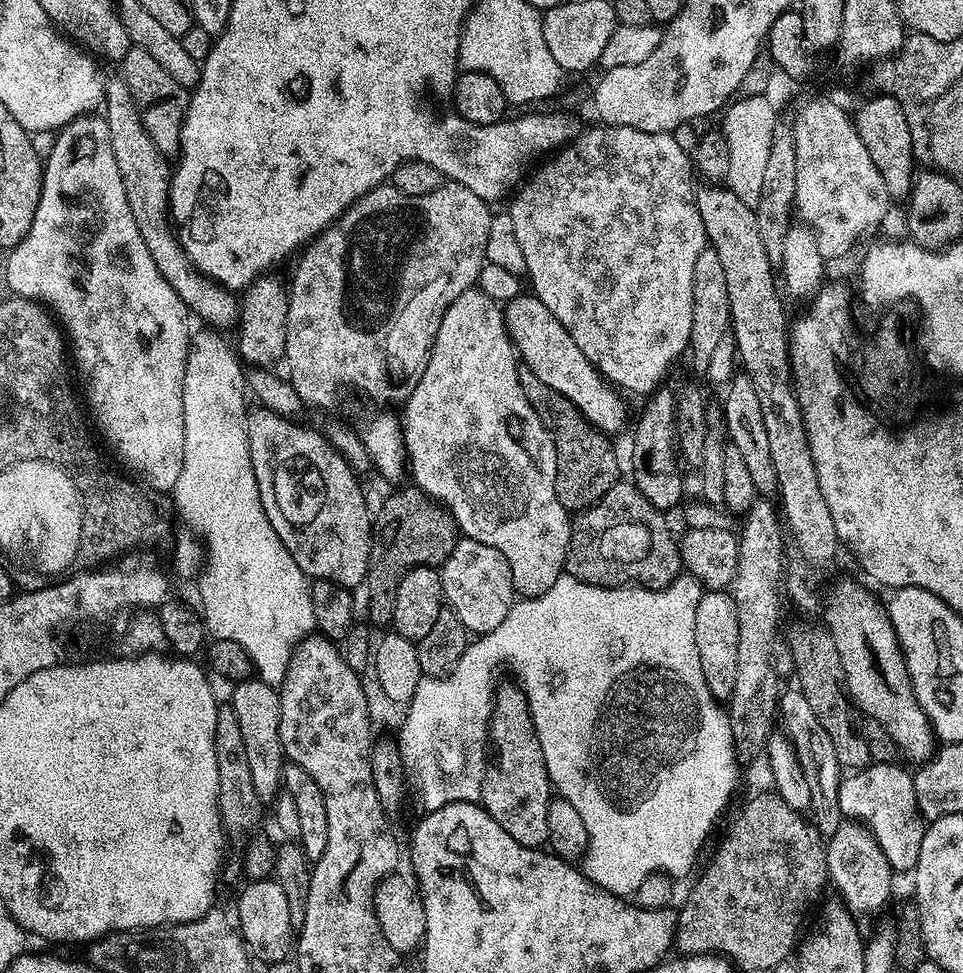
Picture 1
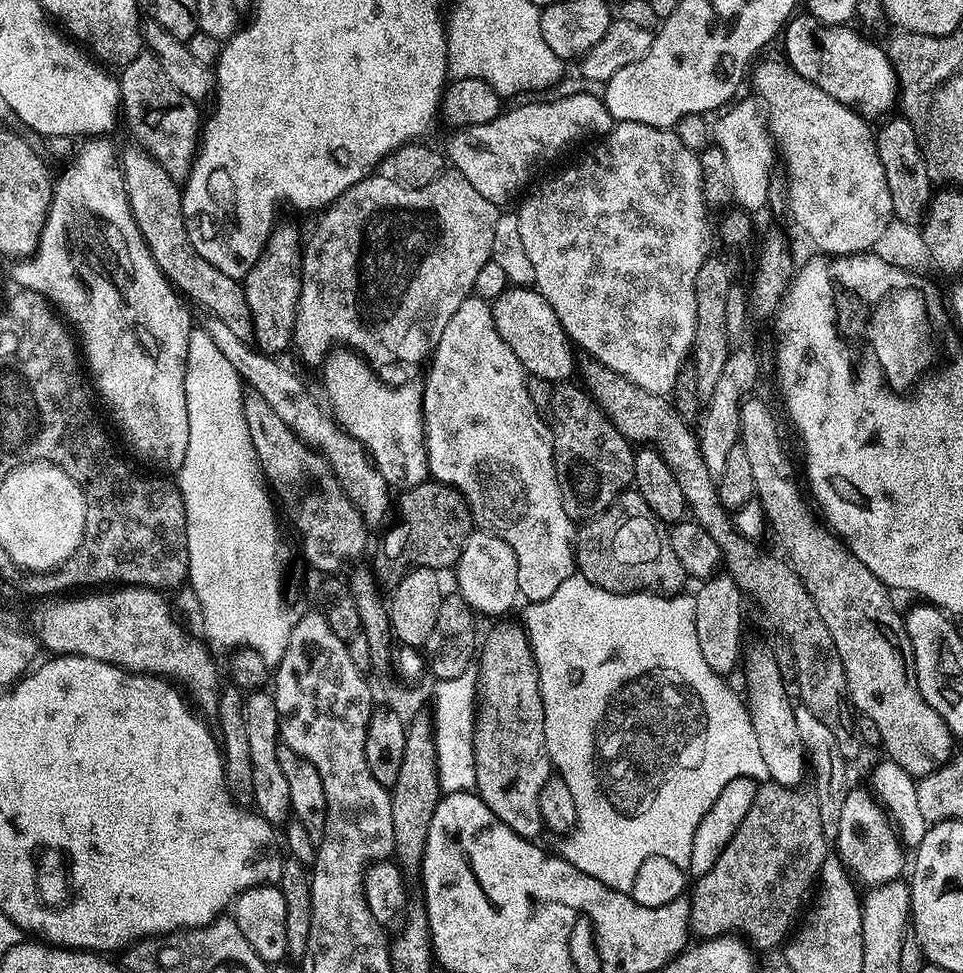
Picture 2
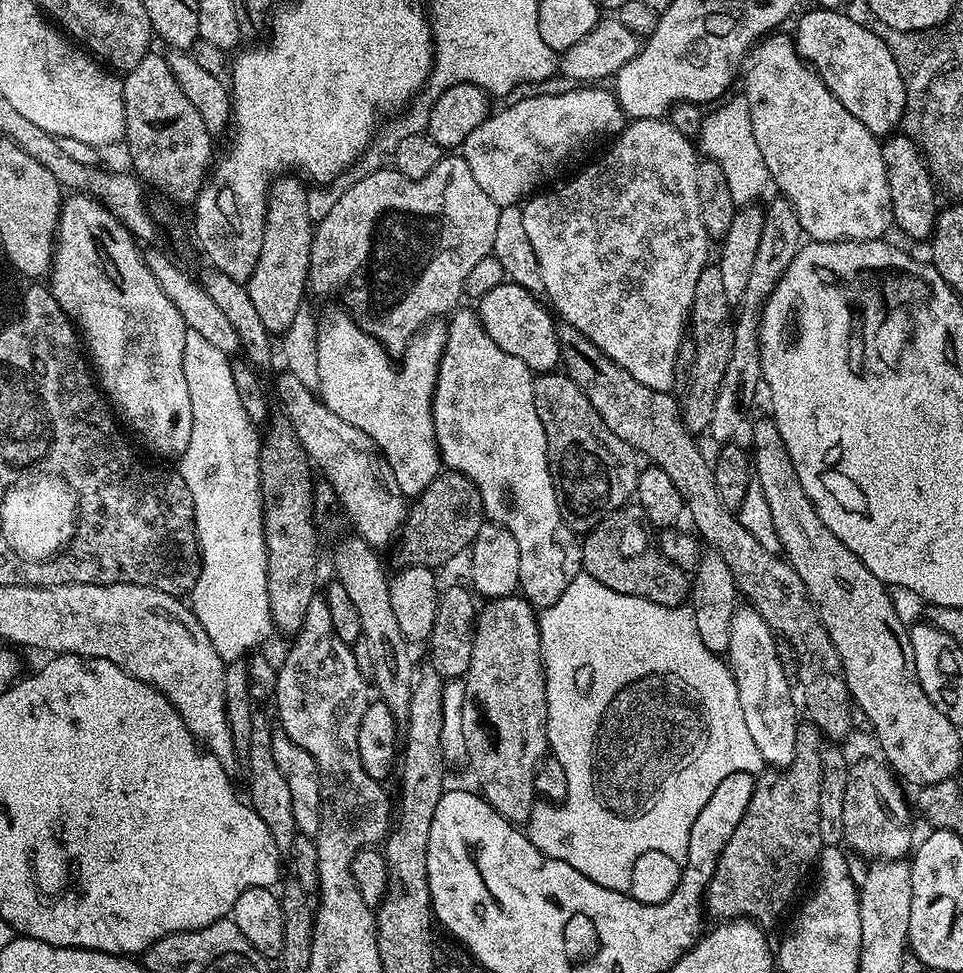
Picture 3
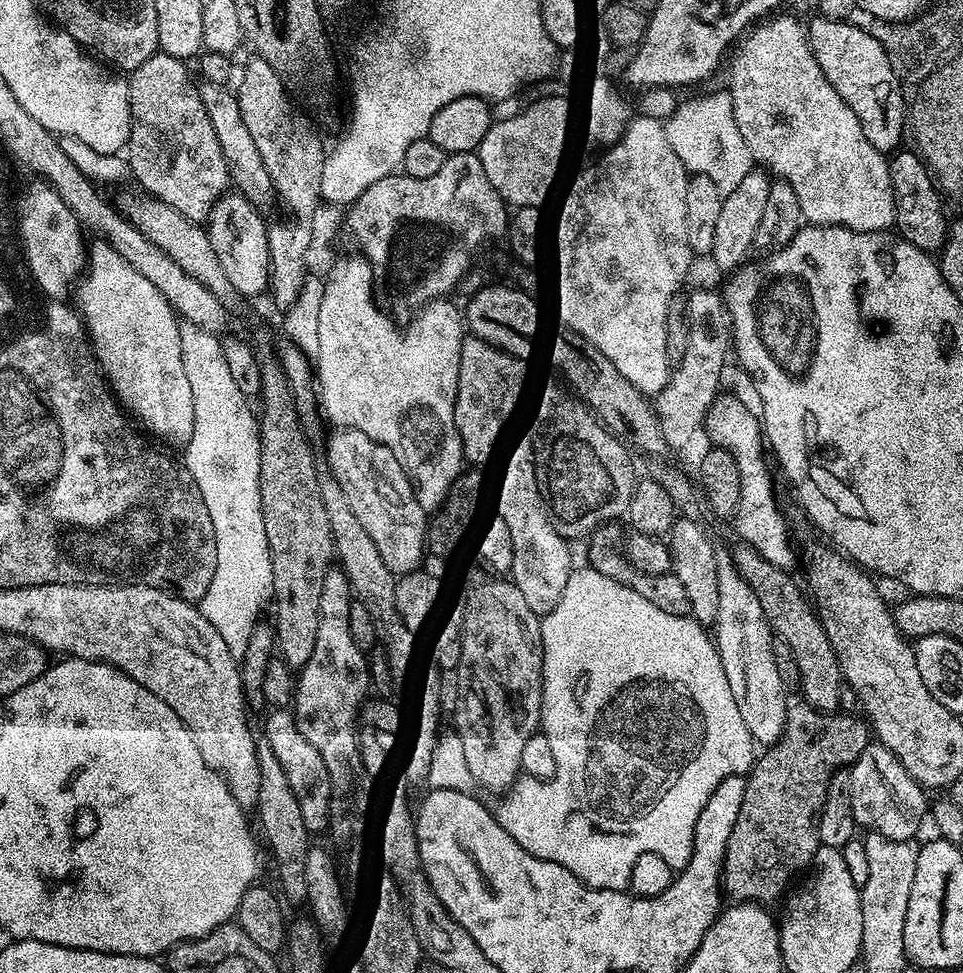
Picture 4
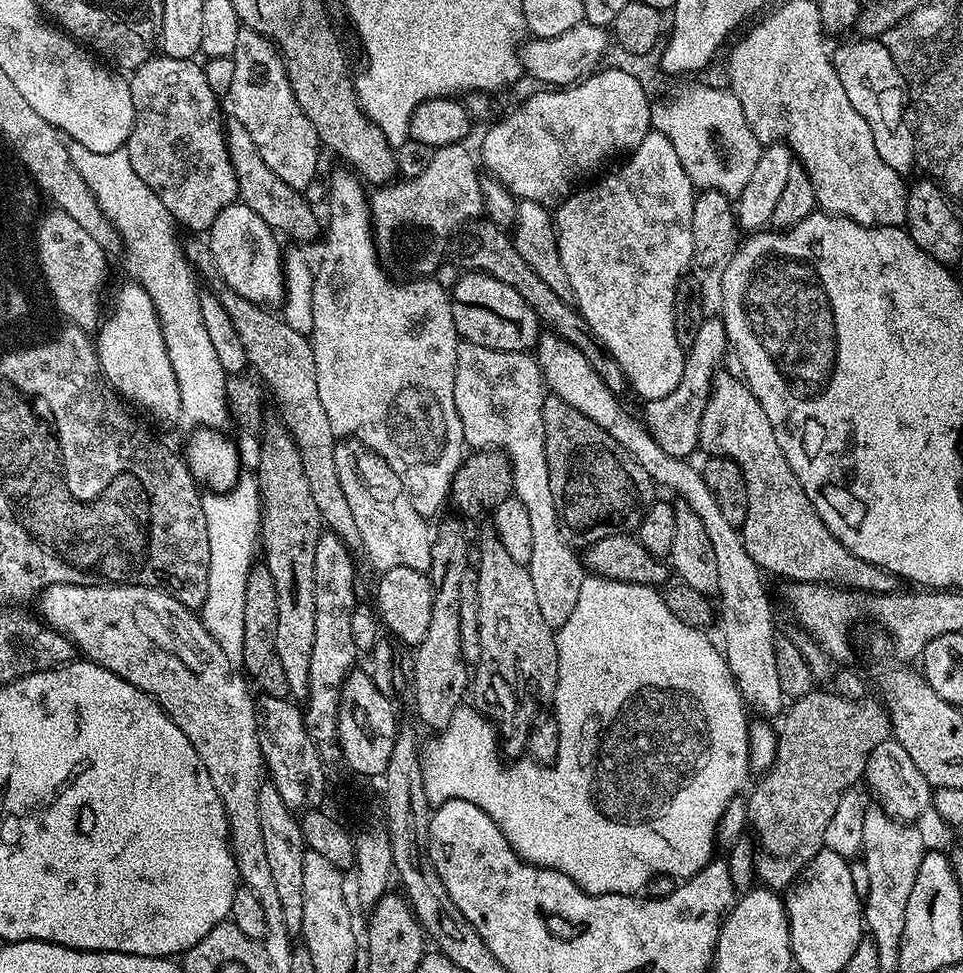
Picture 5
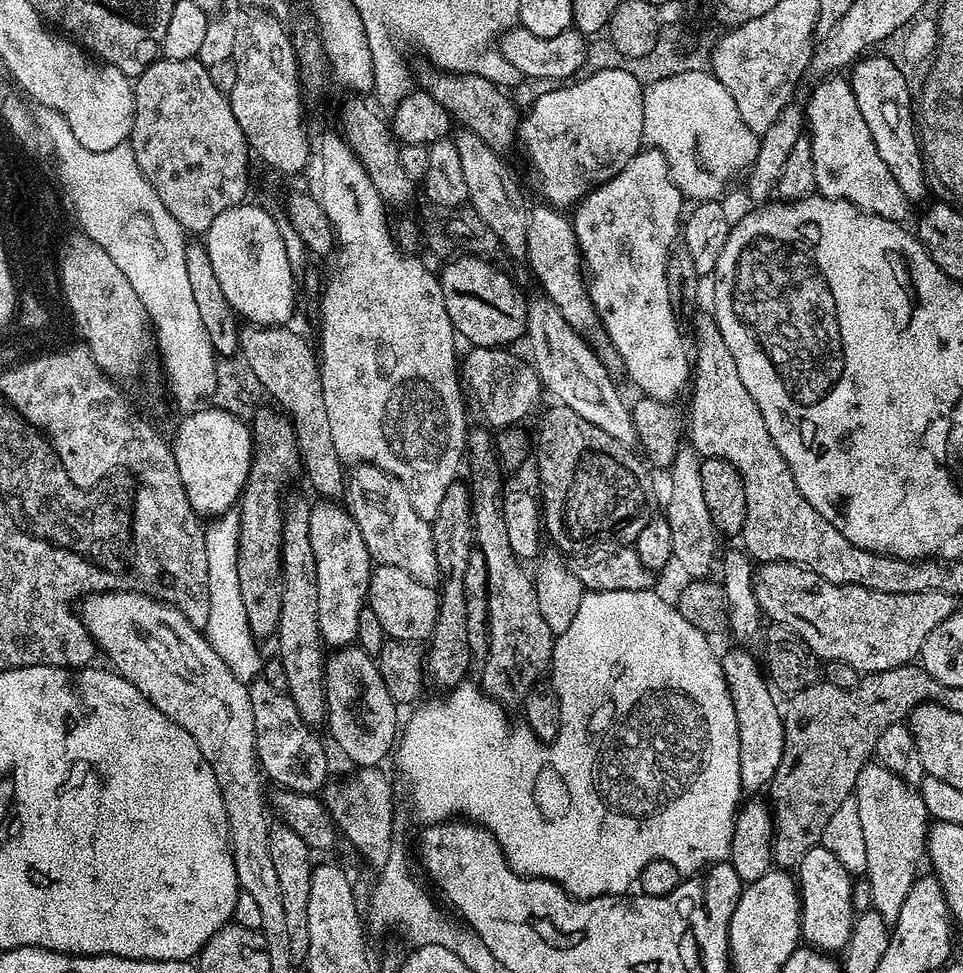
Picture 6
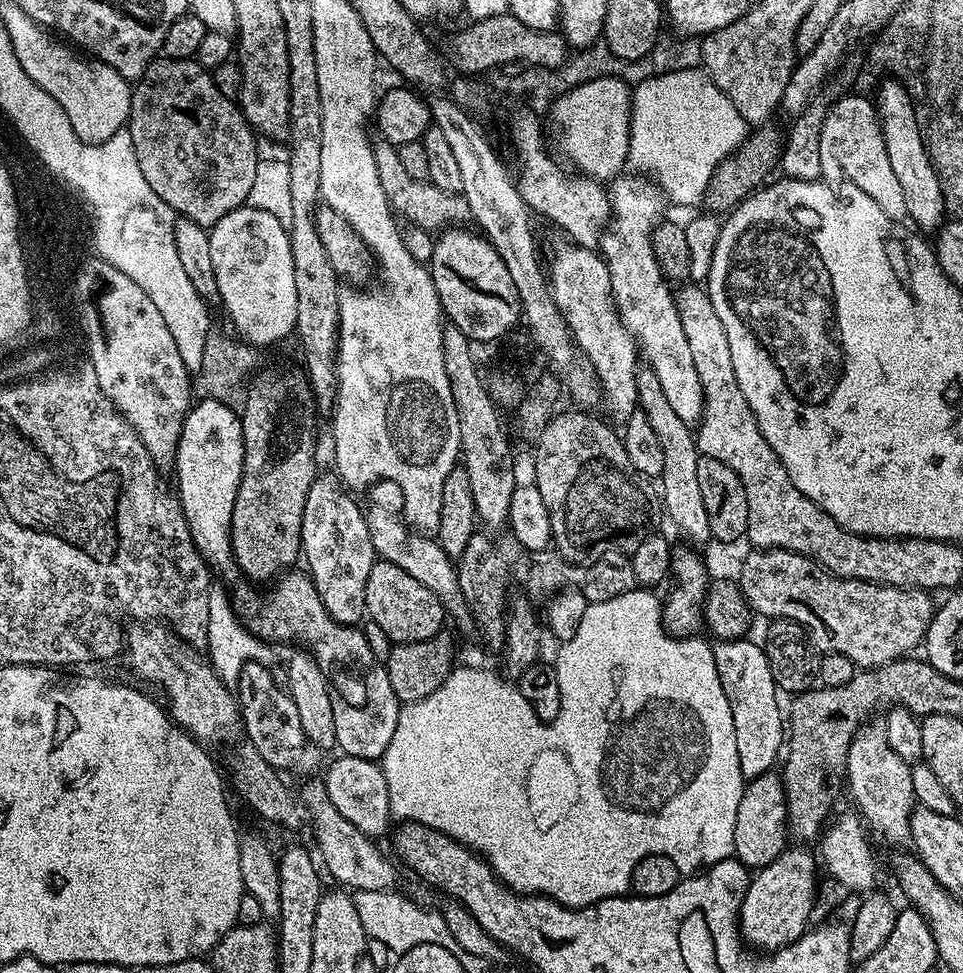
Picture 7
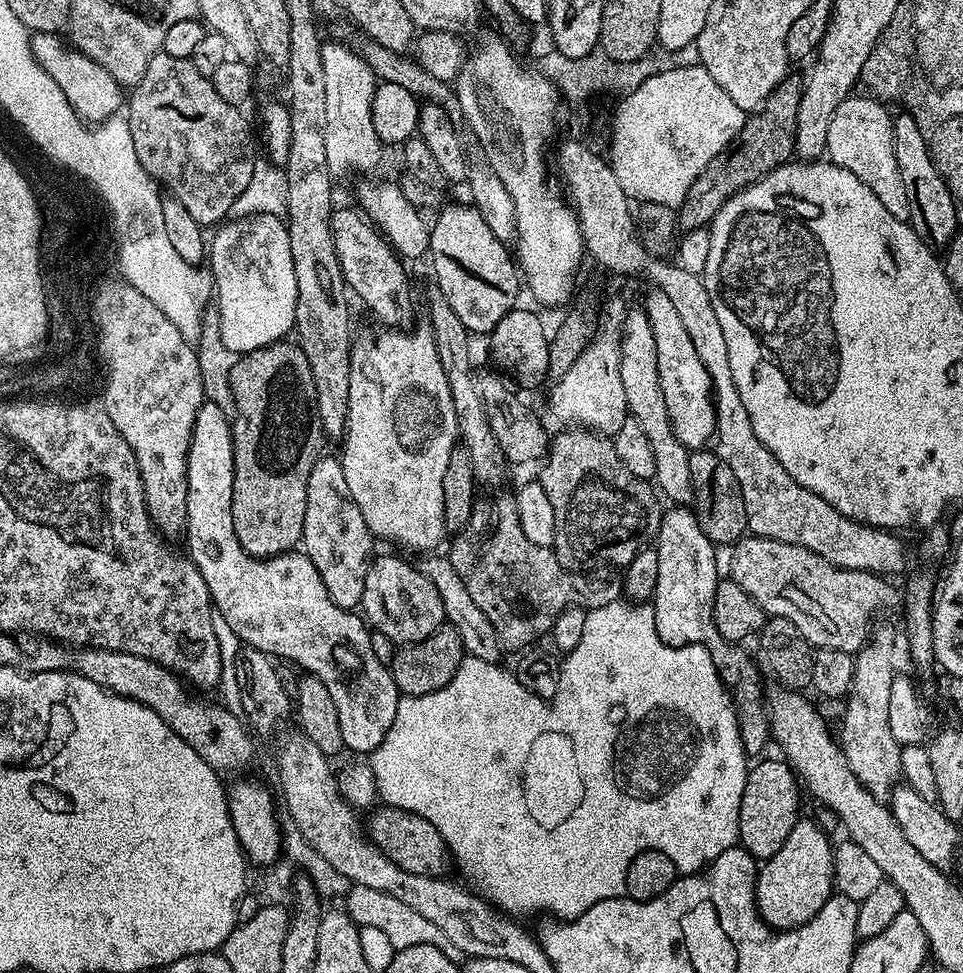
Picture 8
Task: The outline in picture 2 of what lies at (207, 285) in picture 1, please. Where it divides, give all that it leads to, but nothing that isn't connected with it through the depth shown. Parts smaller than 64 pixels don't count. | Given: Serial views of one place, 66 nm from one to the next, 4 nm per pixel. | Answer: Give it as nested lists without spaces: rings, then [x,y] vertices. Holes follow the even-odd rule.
[[[131,147],[119,153],[118,163],[124,173],[124,193],[132,217],[154,262],[158,262],[162,274],[181,297],[187,298],[193,305],[201,304],[211,319],[223,322],[232,333],[245,338],[251,337],[252,319],[250,306],[246,306],[243,283],[235,276],[222,274],[218,266],[210,266],[210,262],[206,262],[206,258],[202,258],[202,254],[194,250],[186,234],[186,222],[180,205],[181,185],[170,178],[170,174],[166,174],[166,170],[158,166],[158,162],[154,162],[145,148]]]

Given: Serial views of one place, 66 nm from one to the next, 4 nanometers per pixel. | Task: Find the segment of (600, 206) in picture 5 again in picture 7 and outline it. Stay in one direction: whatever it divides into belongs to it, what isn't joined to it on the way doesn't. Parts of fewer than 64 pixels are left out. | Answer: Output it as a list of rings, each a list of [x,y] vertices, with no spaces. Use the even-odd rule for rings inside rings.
[[[624,174],[619,177],[611,185],[610,188],[610,197],[611,197],[611,220],[608,221],[606,227],[603,229],[602,235],[599,237],[599,247],[598,252],[600,256],[603,257],[605,263],[609,266],[610,272],[610,286],[612,287],[612,296],[613,301],[616,303],[616,308],[620,313],[621,322],[628,328],[629,334],[634,339],[637,349],[642,353],[643,359],[644,356],[649,360],[650,371],[658,378],[658,382],[662,382],[662,394],[666,394],[671,397],[674,390],[680,384],[680,374],[687,371],[691,367],[691,358],[690,358],[690,346],[686,342],[686,334],[682,332],[682,322],[678,318],[678,310],[676,309],[676,301],[674,299],[674,292],[671,288],[669,281],[664,279],[663,274],[660,272],[660,267],[658,266],[658,258],[654,258],[654,246],[652,245],[652,235],[656,229],[657,224],[661,223],[662,215],[660,216],[660,211],[663,210],[665,201],[662,199],[661,193],[658,191],[657,185],[653,183],[651,179],[645,178],[640,174]]]

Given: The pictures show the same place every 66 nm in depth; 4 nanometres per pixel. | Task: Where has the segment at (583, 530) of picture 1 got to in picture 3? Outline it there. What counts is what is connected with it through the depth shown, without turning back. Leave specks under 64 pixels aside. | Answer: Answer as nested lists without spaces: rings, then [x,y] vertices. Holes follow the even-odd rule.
[[[628,511],[612,513],[583,537],[580,550],[582,571],[615,592],[637,596],[658,606],[681,607],[690,596],[689,573],[683,572],[674,561],[664,557],[653,541],[652,544],[648,541],[644,533],[645,525],[635,511]]]

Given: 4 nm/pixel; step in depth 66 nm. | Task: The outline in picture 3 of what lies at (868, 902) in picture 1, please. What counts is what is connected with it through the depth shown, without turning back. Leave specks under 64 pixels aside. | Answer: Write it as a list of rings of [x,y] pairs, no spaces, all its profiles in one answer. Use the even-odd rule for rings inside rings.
[[[881,759],[855,761],[848,769],[842,808],[843,841],[870,860],[905,859],[915,845],[912,808],[900,787],[895,773]]]

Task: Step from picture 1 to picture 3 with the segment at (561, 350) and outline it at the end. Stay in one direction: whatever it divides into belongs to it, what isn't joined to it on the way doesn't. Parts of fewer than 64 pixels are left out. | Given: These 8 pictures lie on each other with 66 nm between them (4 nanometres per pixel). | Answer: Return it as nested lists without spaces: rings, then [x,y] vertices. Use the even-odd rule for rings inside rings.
[[[505,282],[494,286],[490,294],[479,300],[478,315],[486,334],[490,334],[490,338],[494,338],[494,342],[498,342],[498,346],[502,346],[506,354],[522,358],[522,362],[526,362],[532,373],[539,374],[553,371],[560,364],[560,351],[556,337],[557,321],[550,315],[549,309],[536,300],[539,299],[522,286]]]

